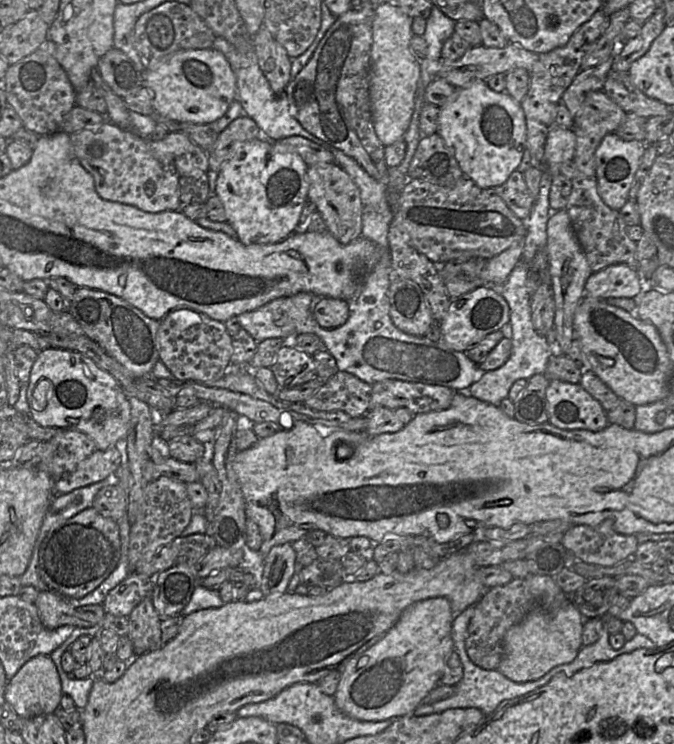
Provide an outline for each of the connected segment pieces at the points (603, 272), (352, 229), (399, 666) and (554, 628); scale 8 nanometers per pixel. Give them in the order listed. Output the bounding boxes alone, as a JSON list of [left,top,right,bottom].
[[584,263,641,298],[307,163,362,245],[333,597,454,721],[497,601,584,682]]

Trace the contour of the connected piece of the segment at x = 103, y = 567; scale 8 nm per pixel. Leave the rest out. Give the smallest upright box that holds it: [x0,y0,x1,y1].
[38,507,120,599]

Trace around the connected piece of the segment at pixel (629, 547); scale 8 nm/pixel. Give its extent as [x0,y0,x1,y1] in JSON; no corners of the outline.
[561,519,638,566]

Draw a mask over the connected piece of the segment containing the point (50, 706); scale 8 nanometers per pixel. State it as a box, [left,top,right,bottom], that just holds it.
[5,655,63,719]

